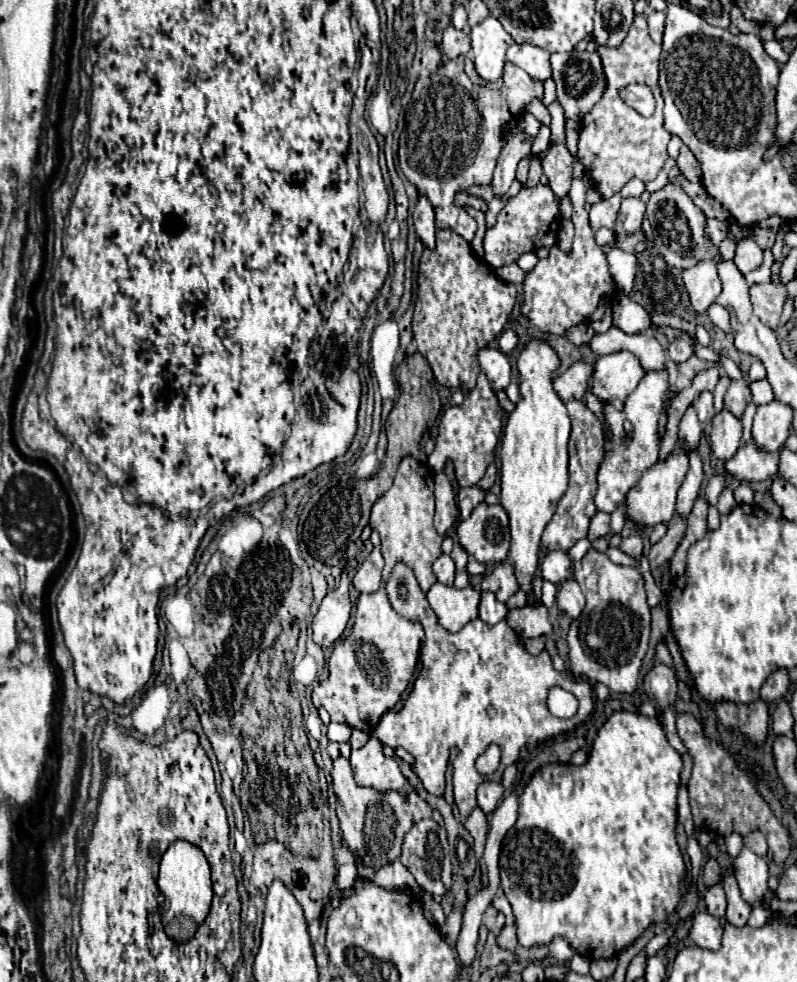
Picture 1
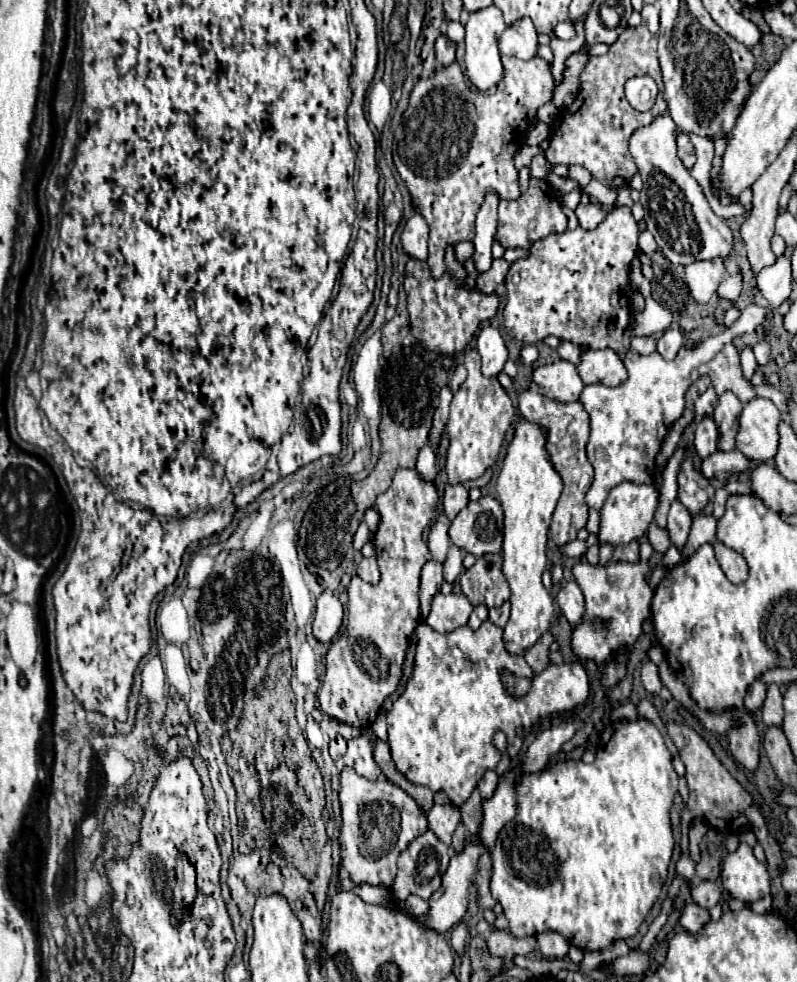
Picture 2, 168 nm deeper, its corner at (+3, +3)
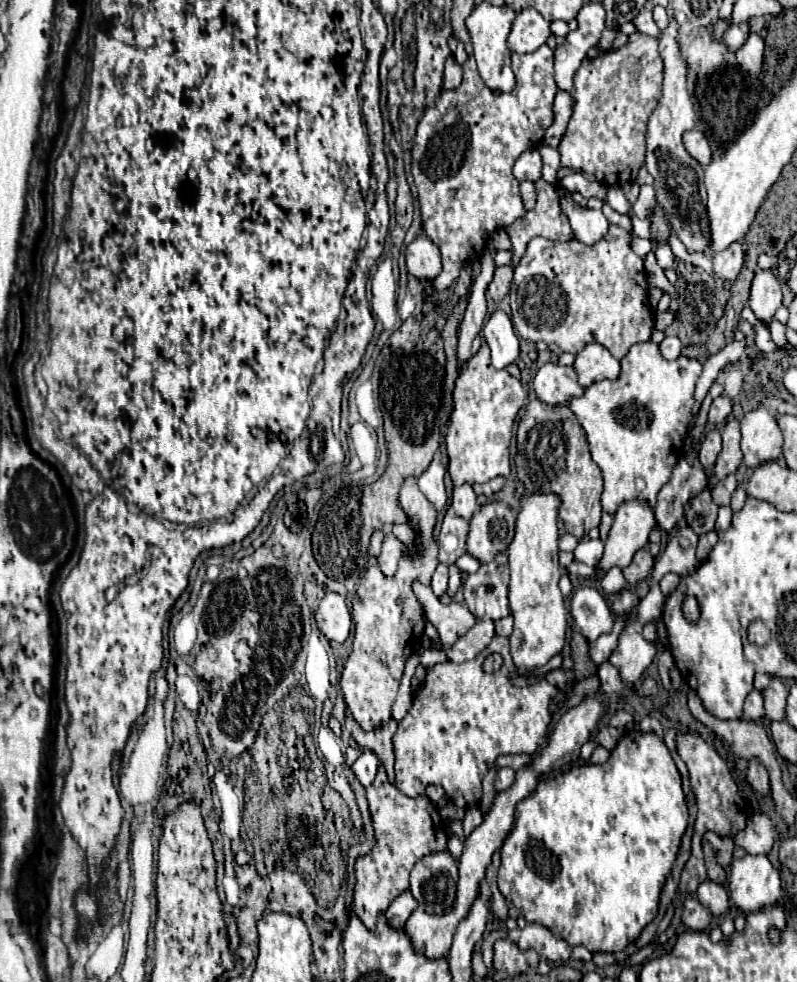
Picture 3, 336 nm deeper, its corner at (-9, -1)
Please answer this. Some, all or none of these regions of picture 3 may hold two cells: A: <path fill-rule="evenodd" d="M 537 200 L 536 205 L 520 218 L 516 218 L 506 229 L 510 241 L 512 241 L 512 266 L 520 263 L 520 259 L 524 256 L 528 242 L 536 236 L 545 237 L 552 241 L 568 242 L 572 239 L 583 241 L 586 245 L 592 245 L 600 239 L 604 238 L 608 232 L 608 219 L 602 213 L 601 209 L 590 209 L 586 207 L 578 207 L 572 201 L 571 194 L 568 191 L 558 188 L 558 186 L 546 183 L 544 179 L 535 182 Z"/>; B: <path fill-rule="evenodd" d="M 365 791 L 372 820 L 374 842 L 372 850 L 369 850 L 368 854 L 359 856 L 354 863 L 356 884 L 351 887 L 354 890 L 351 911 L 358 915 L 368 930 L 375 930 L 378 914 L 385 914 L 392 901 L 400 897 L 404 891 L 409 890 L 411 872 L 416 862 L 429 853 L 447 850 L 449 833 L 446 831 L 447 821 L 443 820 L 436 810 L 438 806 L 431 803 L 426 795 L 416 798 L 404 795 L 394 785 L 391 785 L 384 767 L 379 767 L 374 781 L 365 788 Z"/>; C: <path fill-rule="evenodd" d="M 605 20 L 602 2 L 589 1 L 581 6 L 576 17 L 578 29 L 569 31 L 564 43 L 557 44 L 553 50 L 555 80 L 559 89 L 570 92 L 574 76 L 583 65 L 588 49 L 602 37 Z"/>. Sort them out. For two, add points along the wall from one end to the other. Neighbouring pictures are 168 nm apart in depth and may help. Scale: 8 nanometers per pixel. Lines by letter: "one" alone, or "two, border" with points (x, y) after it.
A: two, border (558, 188), (561, 209), (567, 217), (575, 237)
B: one
C: one

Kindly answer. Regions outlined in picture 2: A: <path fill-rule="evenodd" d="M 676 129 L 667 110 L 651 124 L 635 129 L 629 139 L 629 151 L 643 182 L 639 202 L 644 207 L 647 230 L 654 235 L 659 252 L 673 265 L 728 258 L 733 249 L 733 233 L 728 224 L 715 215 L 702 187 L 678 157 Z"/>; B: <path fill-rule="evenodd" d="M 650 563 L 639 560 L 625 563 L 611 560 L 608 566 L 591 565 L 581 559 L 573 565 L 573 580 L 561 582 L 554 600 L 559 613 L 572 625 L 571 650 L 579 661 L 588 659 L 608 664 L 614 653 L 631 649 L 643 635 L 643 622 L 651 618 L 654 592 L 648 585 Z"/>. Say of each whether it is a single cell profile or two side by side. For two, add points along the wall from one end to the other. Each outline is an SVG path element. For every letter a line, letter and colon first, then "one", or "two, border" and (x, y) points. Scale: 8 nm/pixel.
A: one
B: two, border (573, 580), (579, 586), (584, 600), (583, 616), (574, 628)

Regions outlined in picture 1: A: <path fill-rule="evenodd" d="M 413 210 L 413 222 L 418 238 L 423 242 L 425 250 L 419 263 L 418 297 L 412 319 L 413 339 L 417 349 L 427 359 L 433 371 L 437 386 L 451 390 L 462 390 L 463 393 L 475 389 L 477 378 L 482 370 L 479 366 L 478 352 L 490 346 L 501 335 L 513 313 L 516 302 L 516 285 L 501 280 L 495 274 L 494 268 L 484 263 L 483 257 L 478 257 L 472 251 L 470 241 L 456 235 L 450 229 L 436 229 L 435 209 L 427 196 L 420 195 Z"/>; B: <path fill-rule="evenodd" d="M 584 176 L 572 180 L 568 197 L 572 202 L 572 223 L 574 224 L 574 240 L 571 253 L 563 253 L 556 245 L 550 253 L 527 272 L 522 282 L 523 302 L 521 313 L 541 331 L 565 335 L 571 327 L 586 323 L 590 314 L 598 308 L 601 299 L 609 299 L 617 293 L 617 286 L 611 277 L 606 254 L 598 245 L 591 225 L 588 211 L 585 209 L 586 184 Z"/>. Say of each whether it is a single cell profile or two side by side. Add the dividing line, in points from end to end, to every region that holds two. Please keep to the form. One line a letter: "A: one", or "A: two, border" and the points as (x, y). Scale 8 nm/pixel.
A: two, border (436, 229), (434, 246), (432, 248), (425, 247)
B: one

